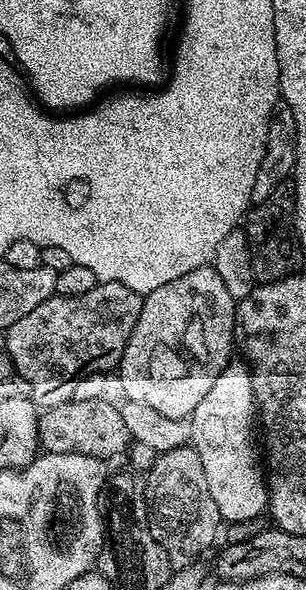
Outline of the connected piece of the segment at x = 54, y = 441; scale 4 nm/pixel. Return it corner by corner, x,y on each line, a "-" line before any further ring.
108,399
76,402
67,401
43,410
39,414
38,435
40,449
46,453
81,453
91,457
109,459
127,450
133,444
133,437
127,430
119,408

